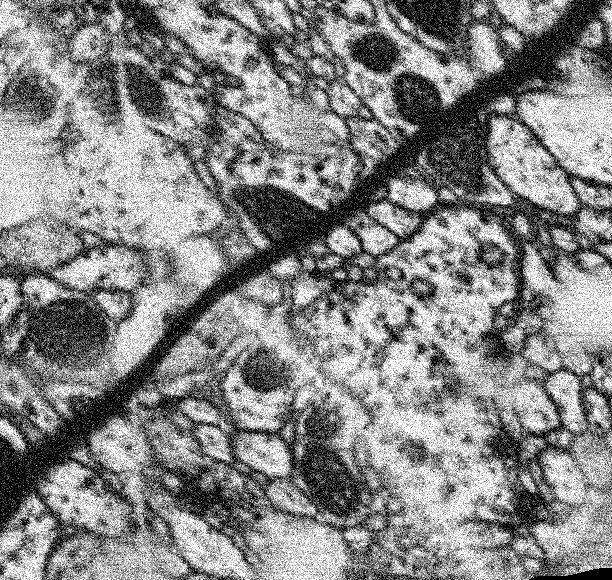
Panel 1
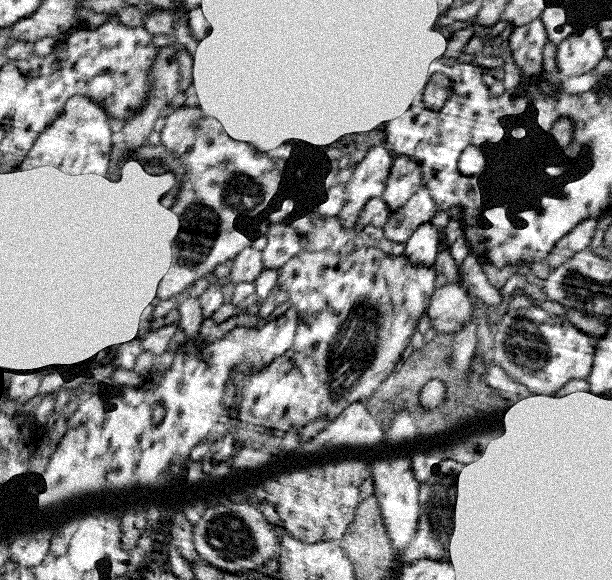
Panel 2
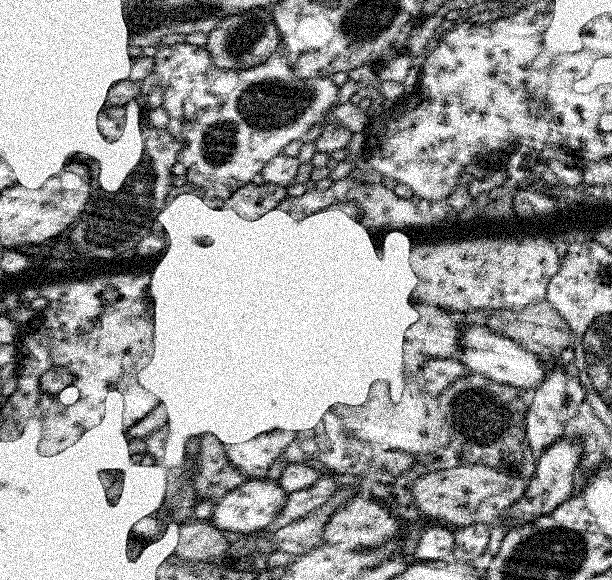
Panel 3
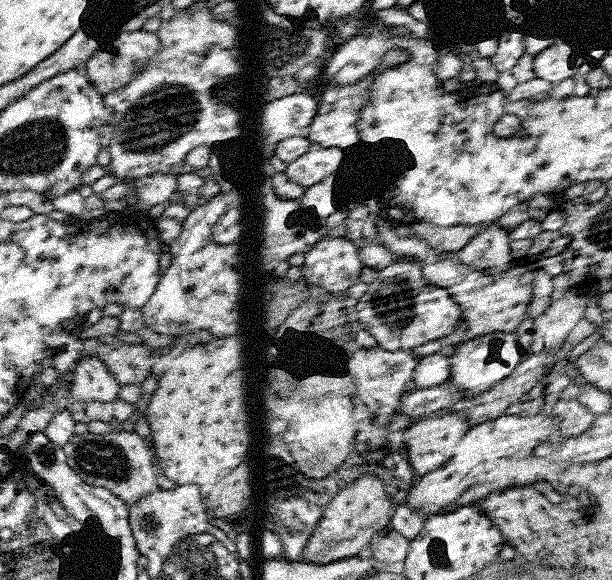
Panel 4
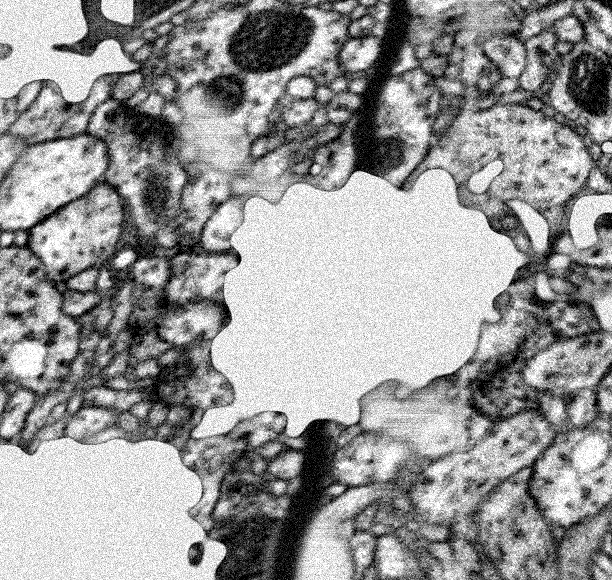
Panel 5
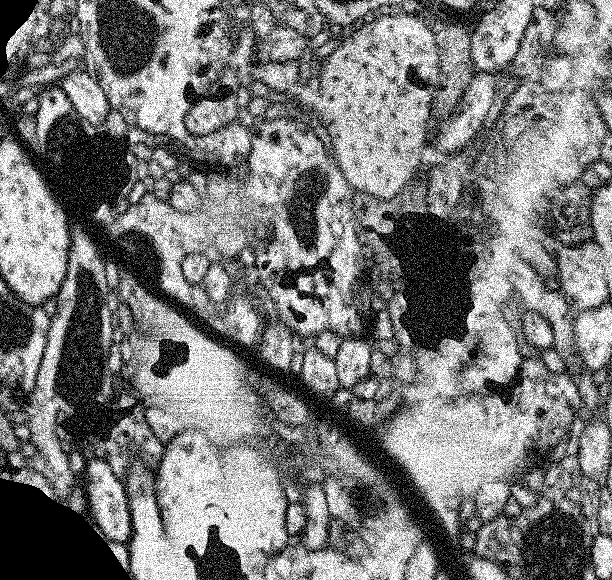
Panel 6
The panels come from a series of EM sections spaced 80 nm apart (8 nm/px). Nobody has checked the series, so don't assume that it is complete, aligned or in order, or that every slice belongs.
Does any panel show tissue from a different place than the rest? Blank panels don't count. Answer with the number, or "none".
none

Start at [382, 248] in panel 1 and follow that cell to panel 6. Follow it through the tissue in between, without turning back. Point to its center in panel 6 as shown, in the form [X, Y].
[319, 378]

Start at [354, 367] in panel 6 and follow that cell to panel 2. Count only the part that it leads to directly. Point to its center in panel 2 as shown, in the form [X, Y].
[422, 247]

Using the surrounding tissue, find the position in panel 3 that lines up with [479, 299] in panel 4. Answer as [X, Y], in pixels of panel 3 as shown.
[212, 465]

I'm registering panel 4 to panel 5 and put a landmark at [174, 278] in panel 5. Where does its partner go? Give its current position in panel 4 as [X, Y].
[353, 81]

